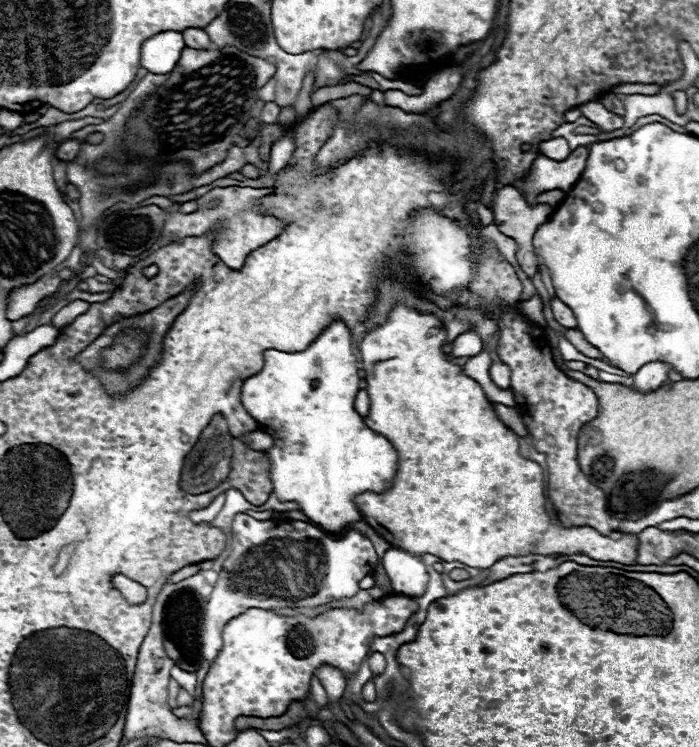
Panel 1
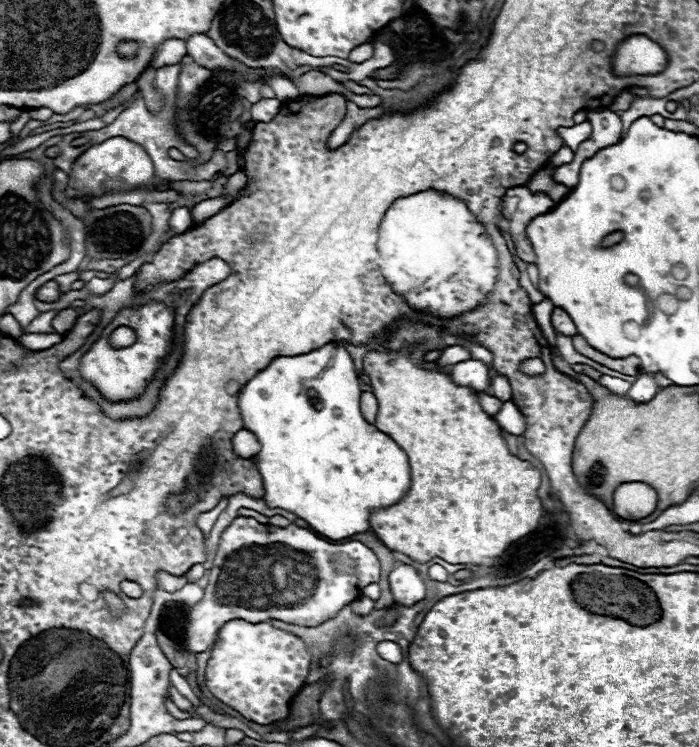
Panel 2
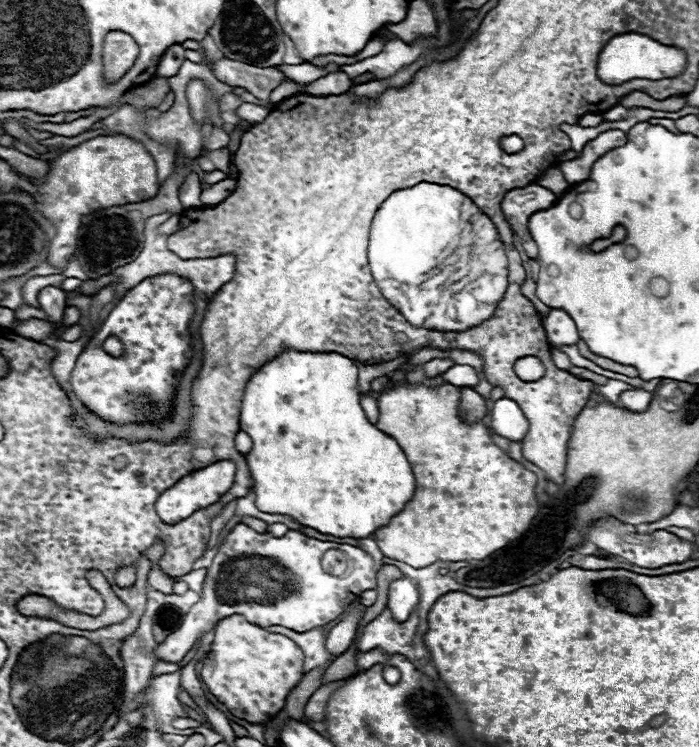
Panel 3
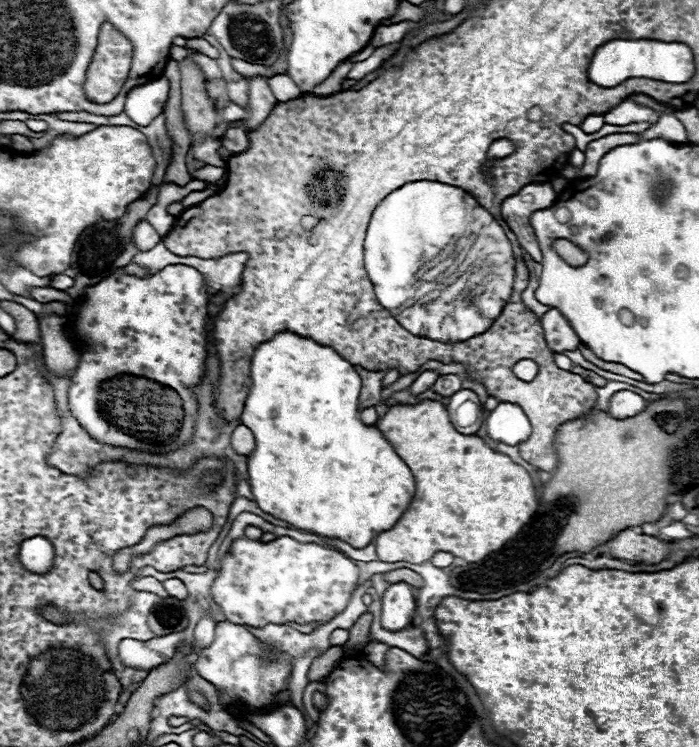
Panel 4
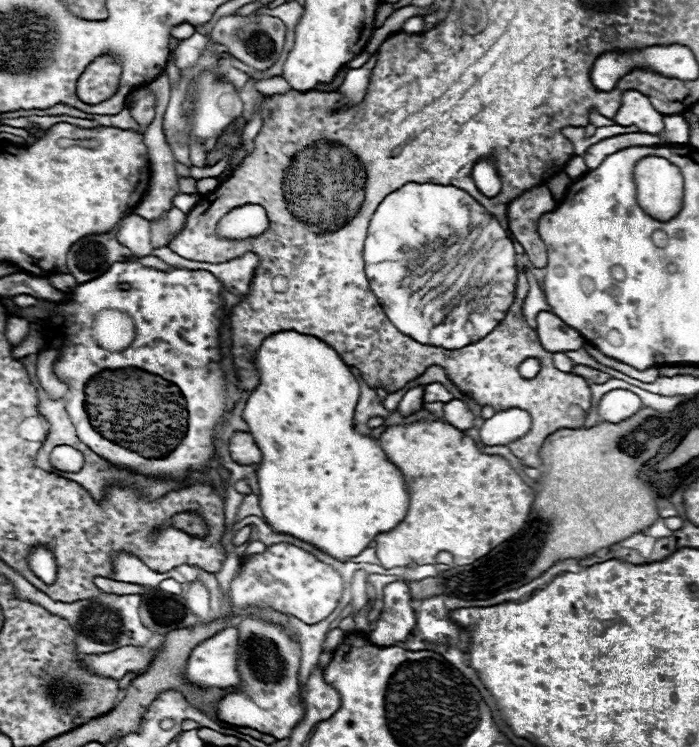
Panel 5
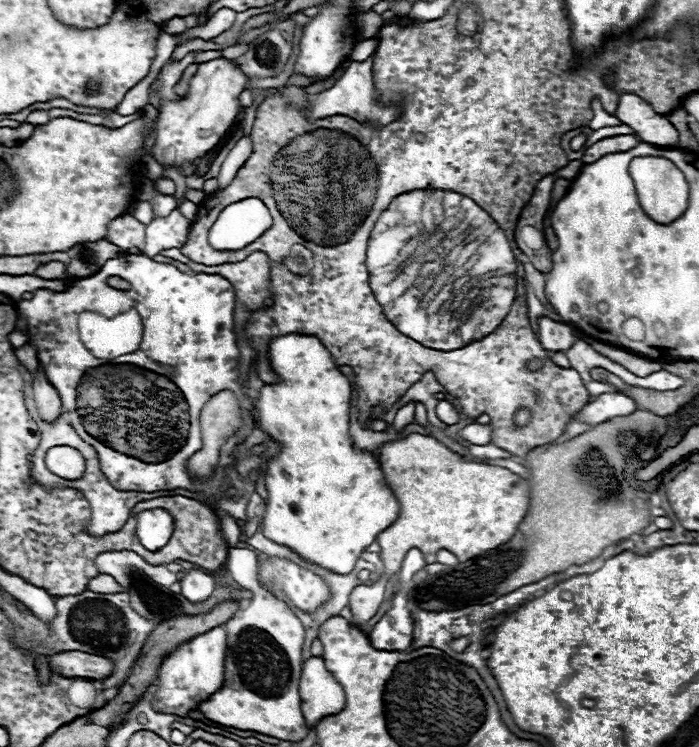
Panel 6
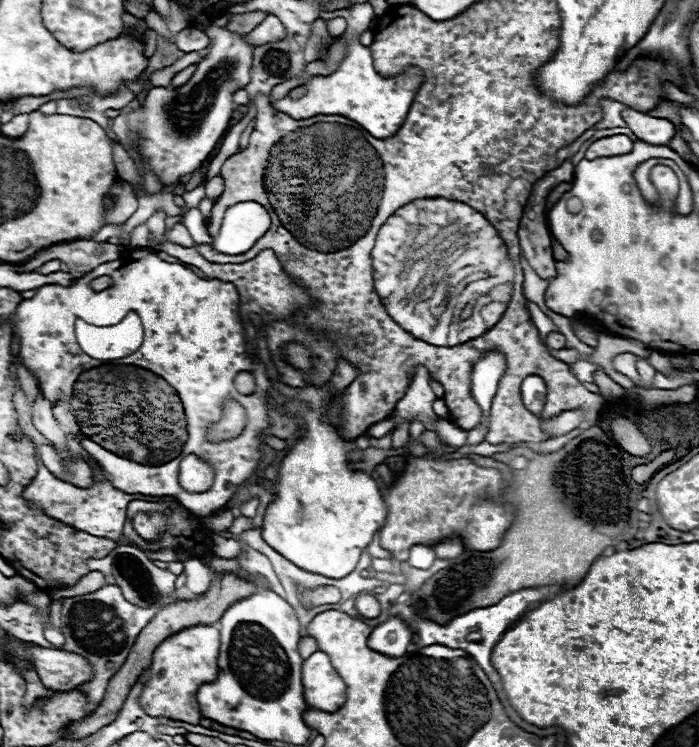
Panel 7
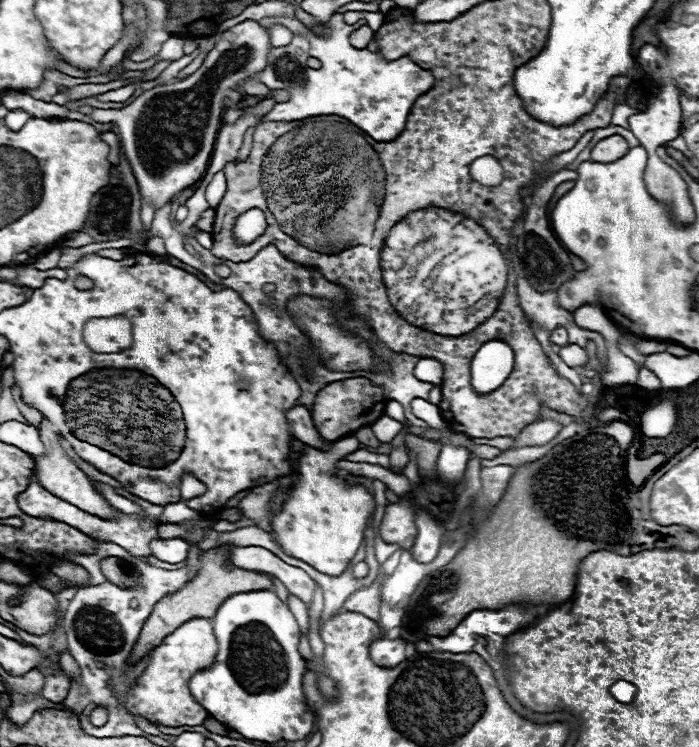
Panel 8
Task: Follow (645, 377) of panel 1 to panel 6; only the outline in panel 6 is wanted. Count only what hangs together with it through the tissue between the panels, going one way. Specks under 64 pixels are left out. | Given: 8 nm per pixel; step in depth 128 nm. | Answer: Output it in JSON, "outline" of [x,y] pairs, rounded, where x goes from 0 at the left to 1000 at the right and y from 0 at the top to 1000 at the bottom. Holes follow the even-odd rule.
{"outline":[[[870,525],[870,527],[850,533],[847,538],[841,538],[827,554],[818,557],[818,562],[853,570],[853,568],[876,562],[881,557],[904,554],[907,549],[910,549],[910,541],[904,533],[898,533],[887,525]]]}

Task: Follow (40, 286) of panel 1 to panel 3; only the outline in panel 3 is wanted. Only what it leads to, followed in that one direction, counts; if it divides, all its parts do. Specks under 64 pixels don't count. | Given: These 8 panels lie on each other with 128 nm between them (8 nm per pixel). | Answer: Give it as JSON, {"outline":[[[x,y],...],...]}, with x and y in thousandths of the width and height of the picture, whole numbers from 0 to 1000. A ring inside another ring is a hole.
{"outline":[[[66,383],[54,394],[57,412],[66,418],[66,431],[89,434],[89,418],[94,412],[94,391],[77,383]]]}

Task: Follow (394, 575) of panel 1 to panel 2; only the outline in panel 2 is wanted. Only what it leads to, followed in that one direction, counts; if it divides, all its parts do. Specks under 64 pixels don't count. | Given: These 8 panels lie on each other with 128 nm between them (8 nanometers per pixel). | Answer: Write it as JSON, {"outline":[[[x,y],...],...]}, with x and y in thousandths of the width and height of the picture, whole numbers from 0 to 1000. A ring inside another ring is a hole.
{"outline":[[[567,755],[567,760],[558,766],[558,790],[567,809],[575,811],[592,811],[595,806],[607,803],[609,784],[601,768],[584,758],[584,755]]]}

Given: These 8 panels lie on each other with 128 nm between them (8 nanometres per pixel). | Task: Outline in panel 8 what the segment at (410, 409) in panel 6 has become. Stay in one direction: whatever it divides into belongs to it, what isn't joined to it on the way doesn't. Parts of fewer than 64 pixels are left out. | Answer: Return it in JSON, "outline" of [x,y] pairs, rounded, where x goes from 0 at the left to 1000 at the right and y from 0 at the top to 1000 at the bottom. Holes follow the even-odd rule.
{"outline":[[[572,597],[567,602],[558,605],[558,629],[567,632],[567,635],[575,635],[575,629],[581,627],[584,621],[584,605],[581,605],[581,597]]]}

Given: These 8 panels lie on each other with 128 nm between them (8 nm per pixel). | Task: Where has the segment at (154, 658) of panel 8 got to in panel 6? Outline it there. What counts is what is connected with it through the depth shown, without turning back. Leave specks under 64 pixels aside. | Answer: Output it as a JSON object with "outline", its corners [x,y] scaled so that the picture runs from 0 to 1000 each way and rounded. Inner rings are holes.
{"outline":[[[309,838],[292,849],[283,849],[266,859],[260,859],[249,873],[243,873],[226,897],[226,908],[223,908],[223,918],[226,926],[220,929],[217,937],[217,948],[223,953],[235,953],[235,956],[252,956],[252,959],[269,959],[272,950],[280,950],[283,942],[298,934],[298,929],[306,929],[318,916],[320,916],[320,876],[323,876],[323,846],[318,838]]]}

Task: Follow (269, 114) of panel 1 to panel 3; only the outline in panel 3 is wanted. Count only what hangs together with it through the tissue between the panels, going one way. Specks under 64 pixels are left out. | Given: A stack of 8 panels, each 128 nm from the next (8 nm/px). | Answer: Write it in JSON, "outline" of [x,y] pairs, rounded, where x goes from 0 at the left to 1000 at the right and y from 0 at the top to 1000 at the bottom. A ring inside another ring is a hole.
{"outline":[[[346,139],[343,145],[335,147],[335,153],[343,161],[352,161],[358,166],[369,166],[369,163],[375,163],[386,153],[386,147],[378,145],[378,142],[369,142],[369,139]]]}

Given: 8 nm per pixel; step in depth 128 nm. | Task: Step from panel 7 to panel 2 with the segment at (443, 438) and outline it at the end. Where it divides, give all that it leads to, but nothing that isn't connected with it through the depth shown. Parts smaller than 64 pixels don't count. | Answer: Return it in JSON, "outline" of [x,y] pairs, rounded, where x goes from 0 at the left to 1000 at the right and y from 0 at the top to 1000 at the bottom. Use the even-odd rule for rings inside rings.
{"outline":[[[718,538],[718,546],[712,549],[712,554],[707,554],[704,560],[710,560],[710,568],[727,578],[727,581],[735,581],[735,584],[744,584],[750,581],[753,576],[753,562],[747,557],[747,552],[741,549],[741,544],[735,538]]]}

